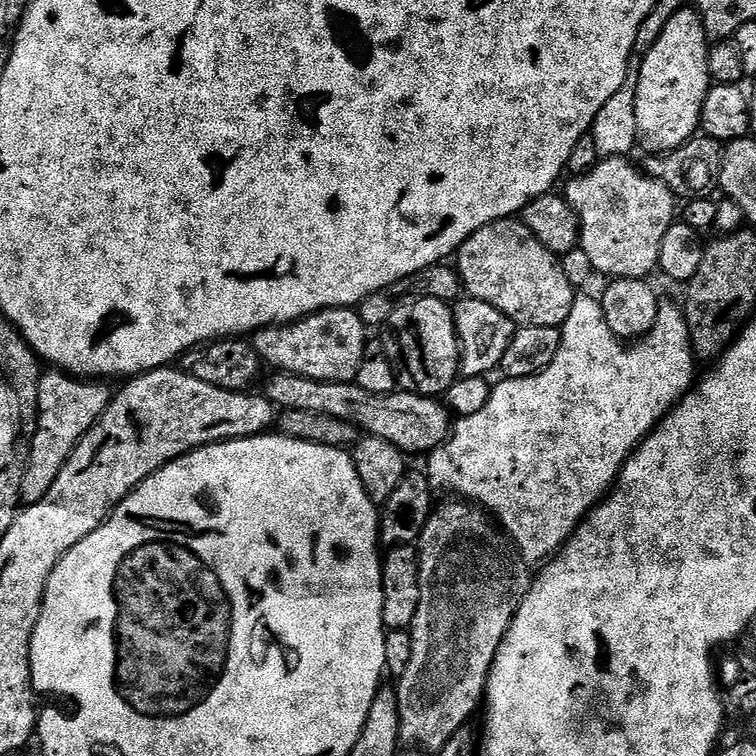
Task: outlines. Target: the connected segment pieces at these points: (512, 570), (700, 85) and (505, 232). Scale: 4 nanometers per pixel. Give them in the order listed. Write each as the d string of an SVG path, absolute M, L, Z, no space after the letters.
M456 502L460 504L444 504L435 509L432 517L426 522L418 541L418 551L420 554L420 597L418 598L418 610L416 617L410 629L412 641L414 642L414 651L410 657L410 667L406 669L406 674L398 677L398 683L395 685L398 706L396 715L398 717L398 736L401 741L413 744L416 748L425 748L432 754L439 754L442 746L454 738L458 729L465 727L469 723L468 719L476 712L476 707L483 705L486 700L488 690L488 675L492 669L494 658L504 641L504 635L512 625L512 619L516 616L518 606L526 598L529 588L532 587L534 579L530 571L530 565L527 560L521 556L520 551L516 549L515 544L504 535L503 531L494 523L493 517L485 512L479 506L473 506L468 502Z
M680 8L666 22L662 30L662 38L654 42L650 51L643 53L638 74L638 90L636 91L636 117L638 118L638 134L636 139L641 149L648 154L673 152L688 143L697 135L702 114L702 102L706 102L706 94L713 87L712 75L708 69L708 49L710 41L704 28L702 18L694 8Z
M509 218L495 220L490 226L482 226L460 247L454 257L454 267L460 274L463 291L473 300L490 302L494 310L502 310L506 318L510 318L521 328L530 326L550 326L563 329L566 318L570 318L570 310L574 306L578 292L570 286L565 272L560 265L560 257L546 250L534 234L524 225L523 219Z

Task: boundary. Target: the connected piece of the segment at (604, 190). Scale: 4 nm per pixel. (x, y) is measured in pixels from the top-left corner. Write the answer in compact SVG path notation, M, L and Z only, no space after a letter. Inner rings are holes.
M609 156L601 159L600 163L595 168L591 168L584 176L578 176L569 179L568 192L566 191L566 199L576 211L576 216L580 219L580 243L578 247L586 250L586 254L592 263L593 273L604 275L604 278L638 278L639 280L651 277L651 272L657 271L660 263L660 251L662 250L662 238L666 238L666 230L670 230L672 224L678 220L678 200L672 195L672 191L667 188L662 182L658 182L654 178L647 176L639 167L636 168L631 164L631 159L622 156Z

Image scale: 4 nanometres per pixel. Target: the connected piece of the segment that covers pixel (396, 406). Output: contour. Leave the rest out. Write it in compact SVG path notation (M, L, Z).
M276 372L268 381L263 381L262 394L277 409L311 410L314 414L326 414L330 418L342 418L350 422L361 433L377 436L405 454L434 451L439 444L448 439L453 427L454 416L439 399L430 396L419 396L416 392L397 390L390 396L375 396L362 390L355 382L318 382L314 378L302 378L289 372Z

